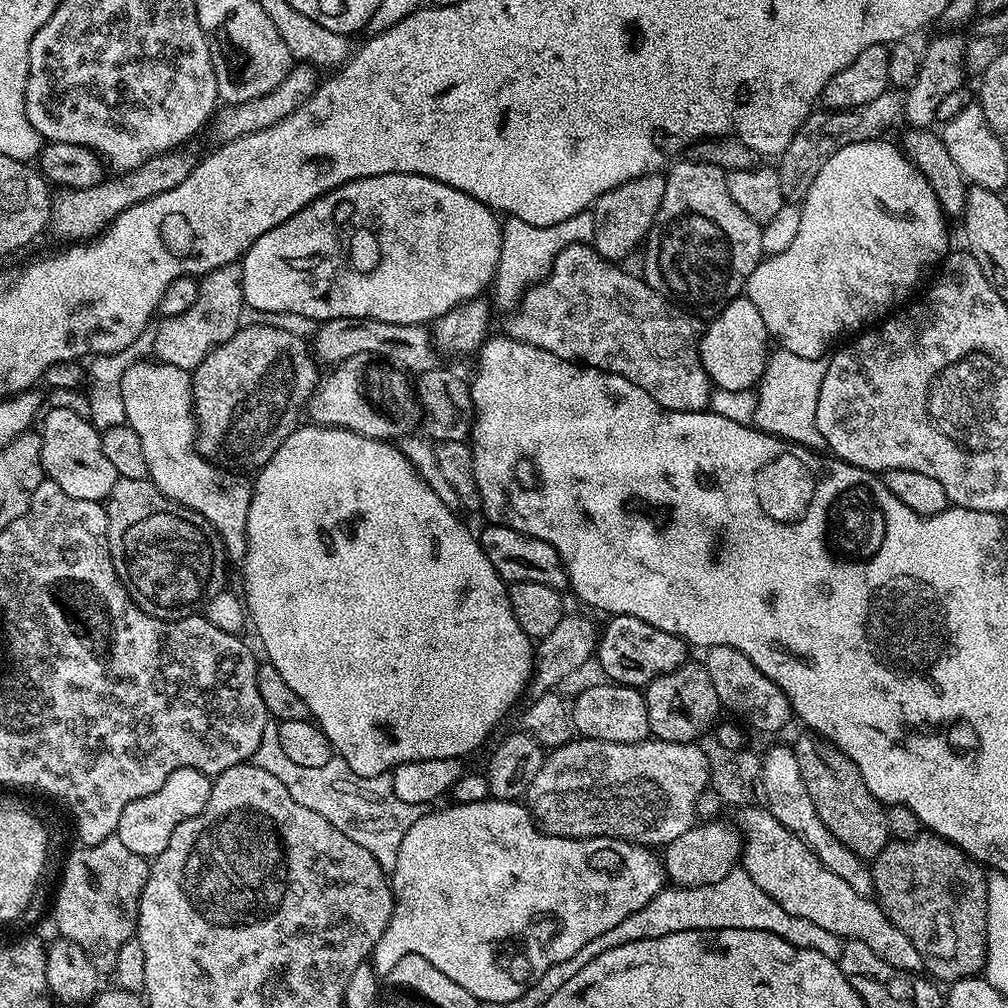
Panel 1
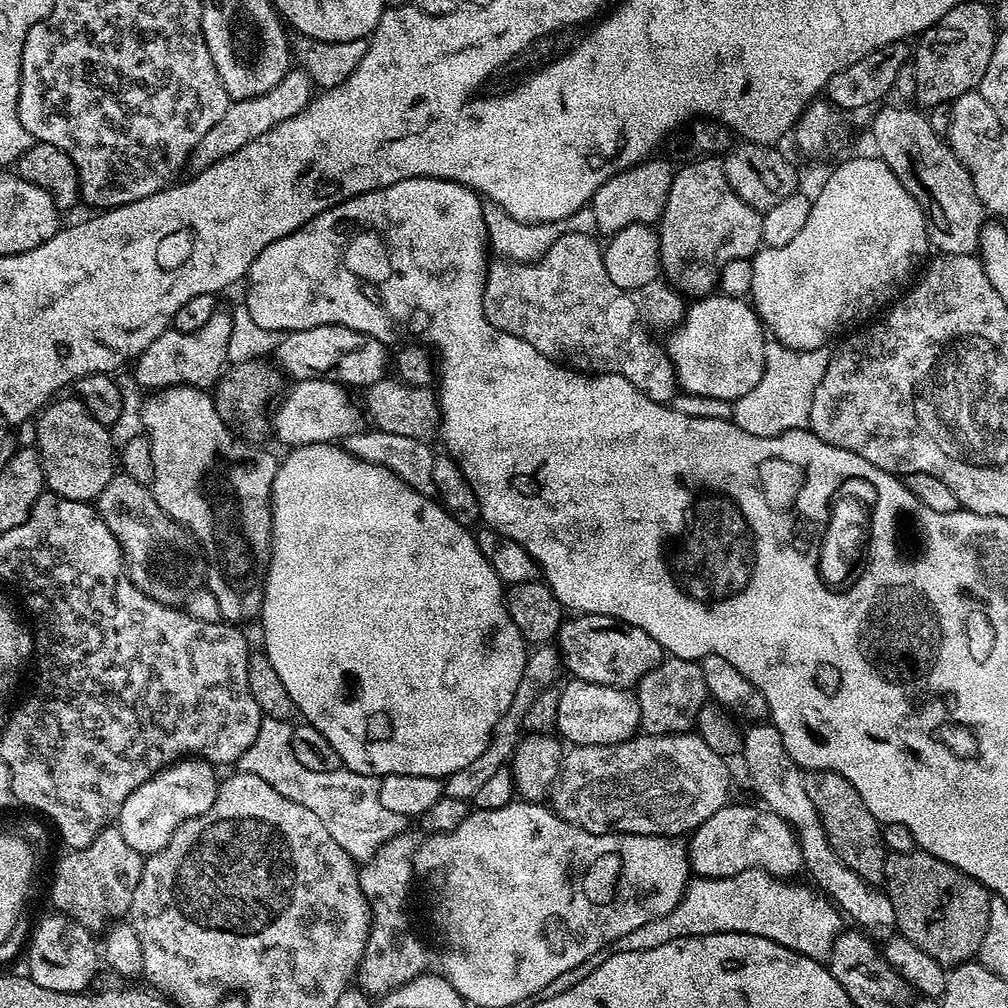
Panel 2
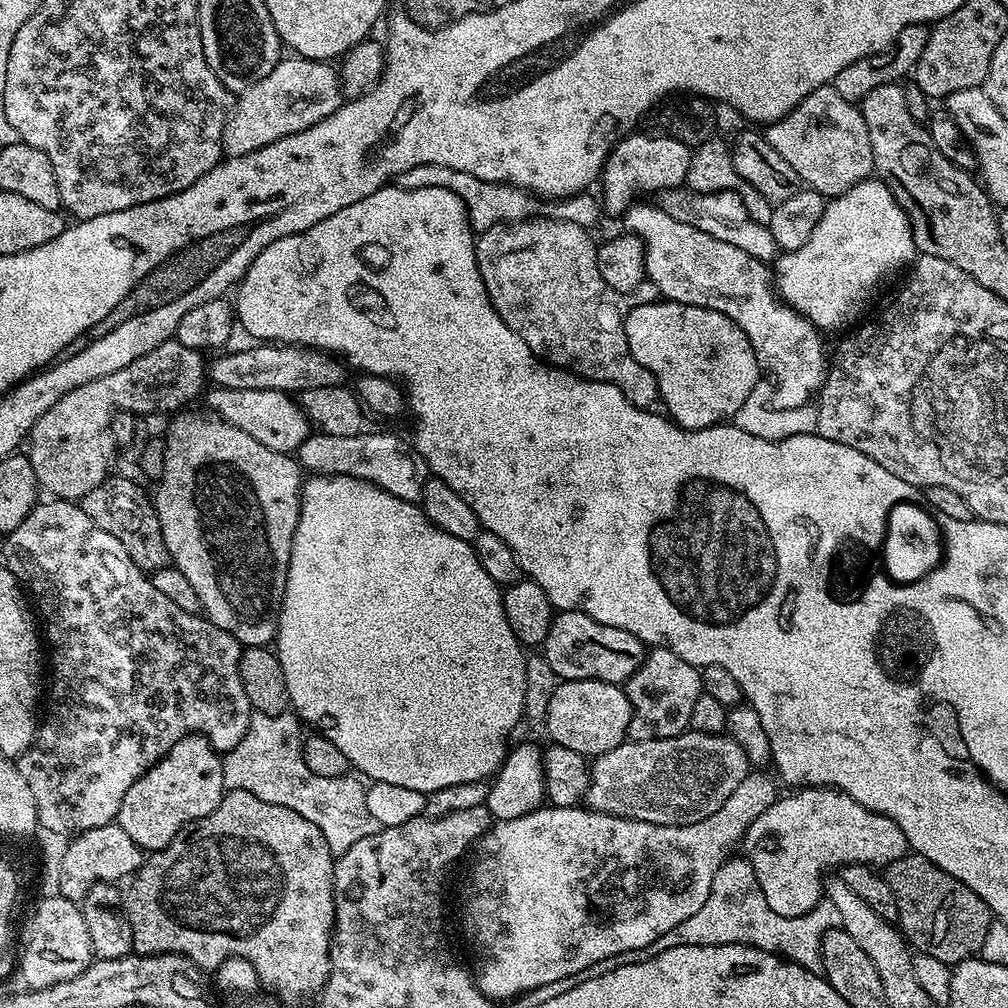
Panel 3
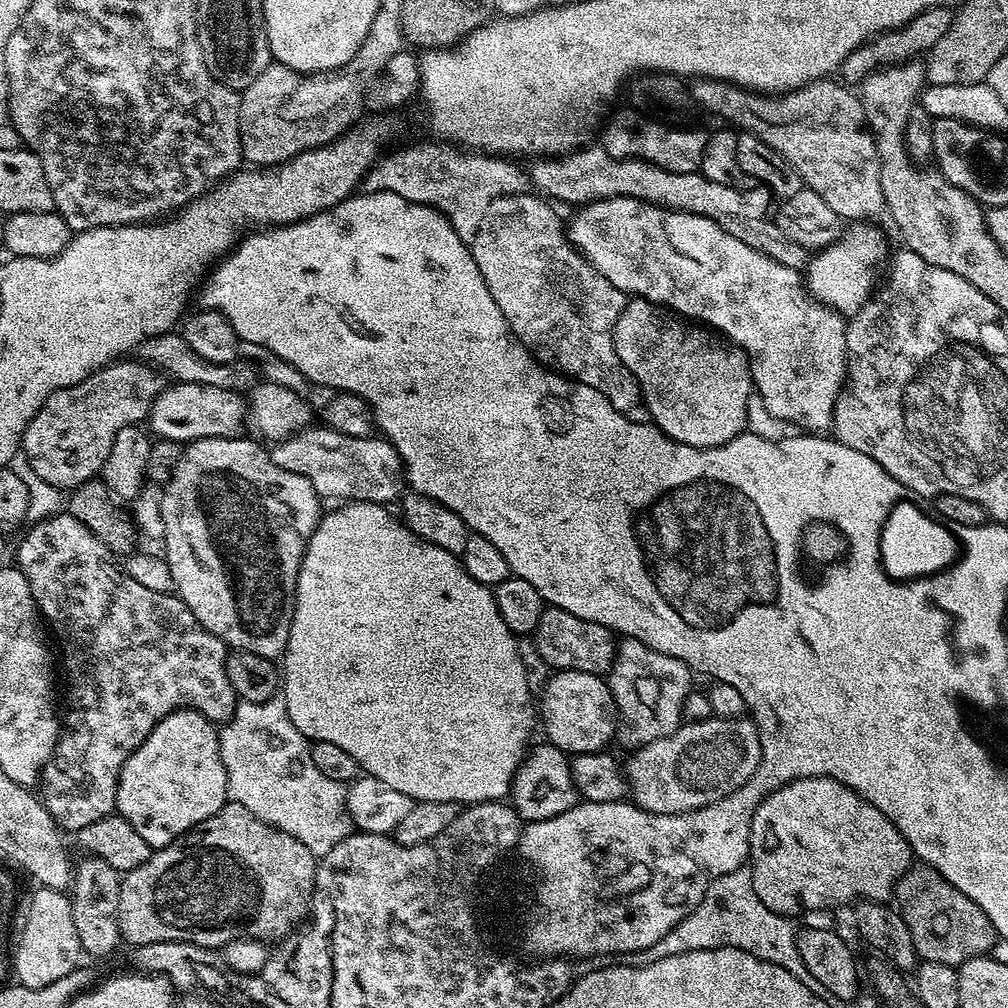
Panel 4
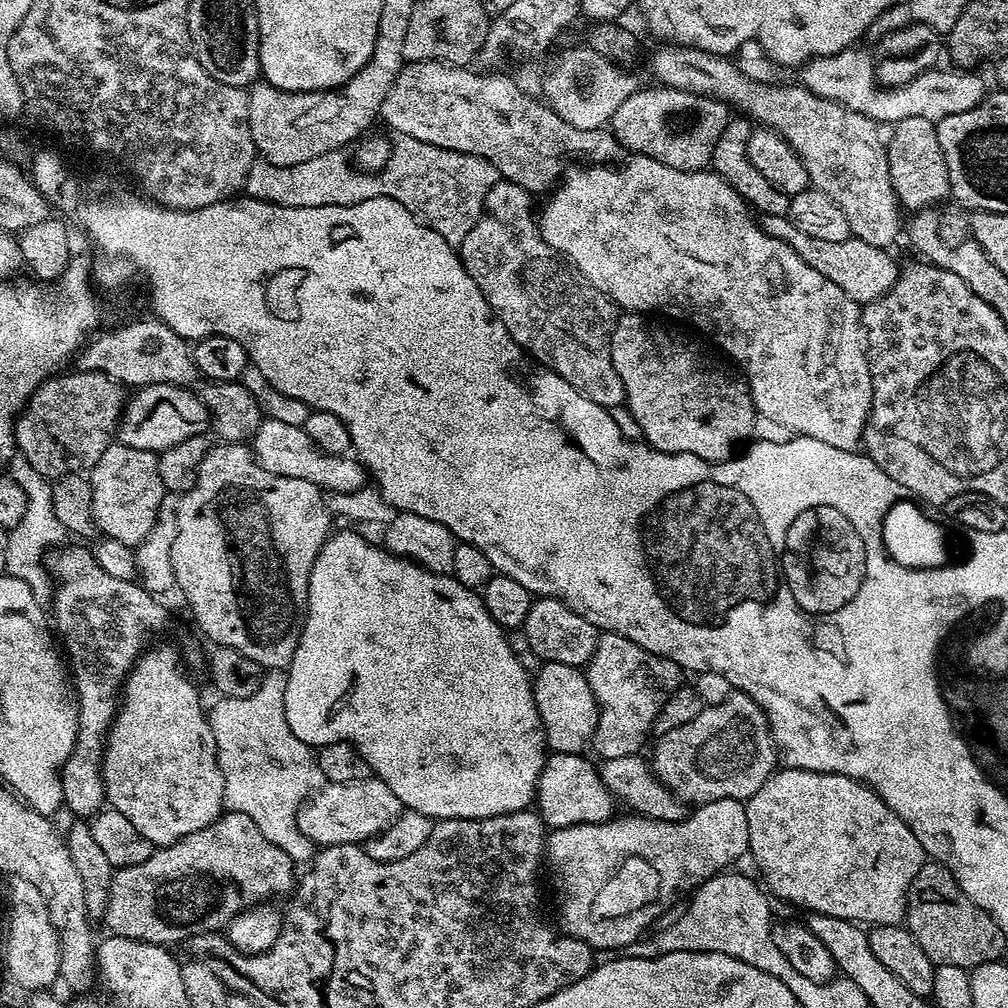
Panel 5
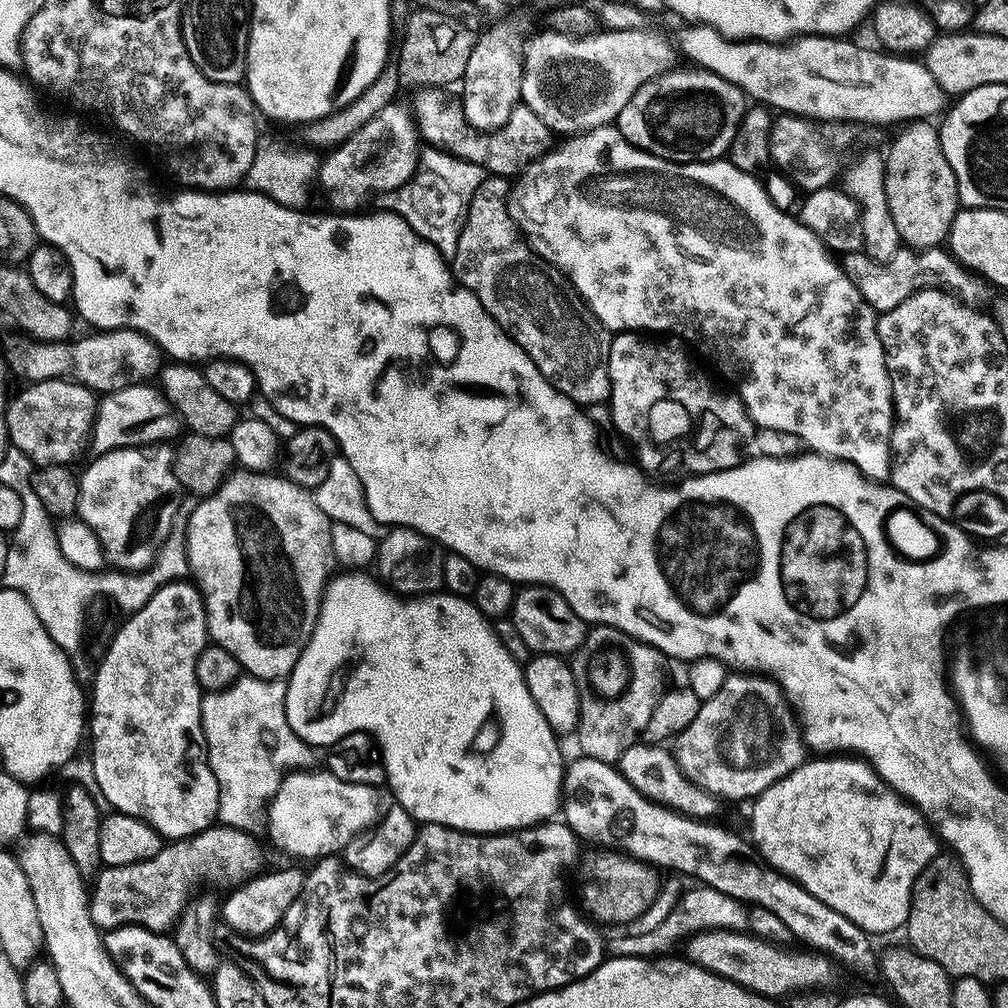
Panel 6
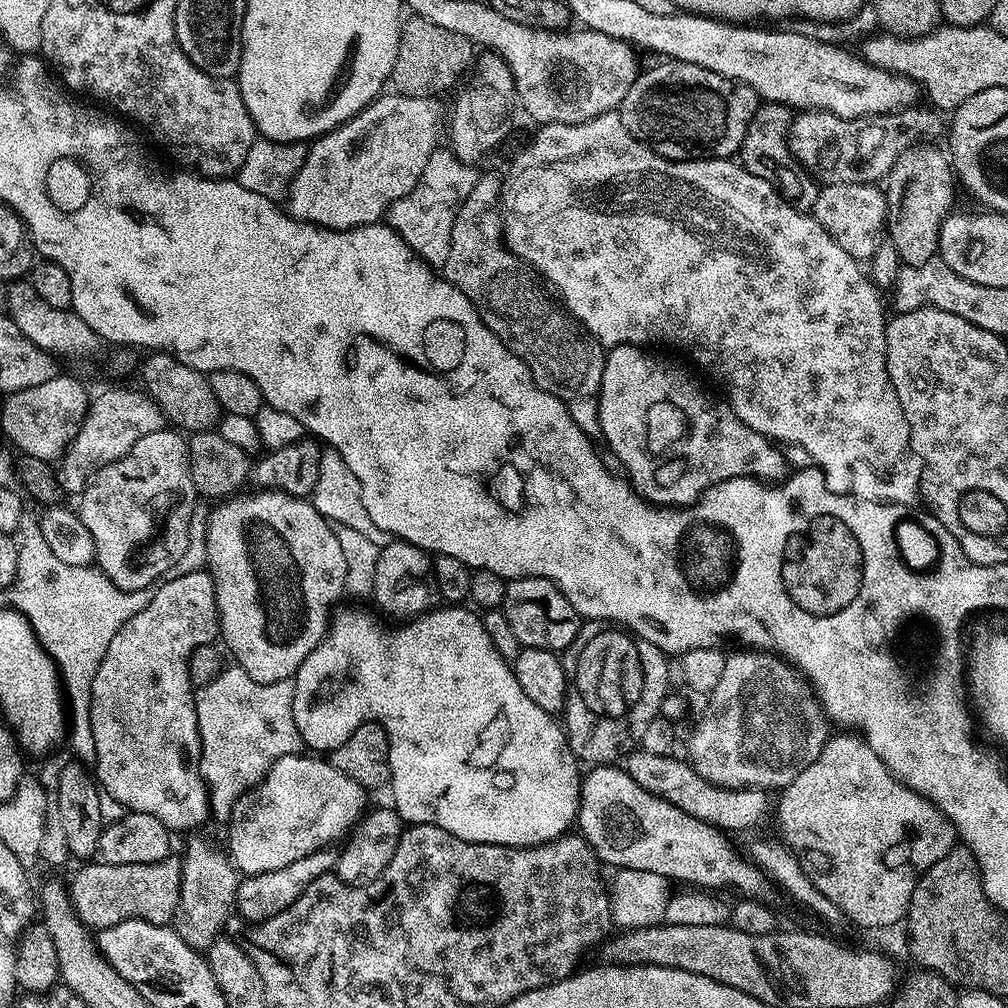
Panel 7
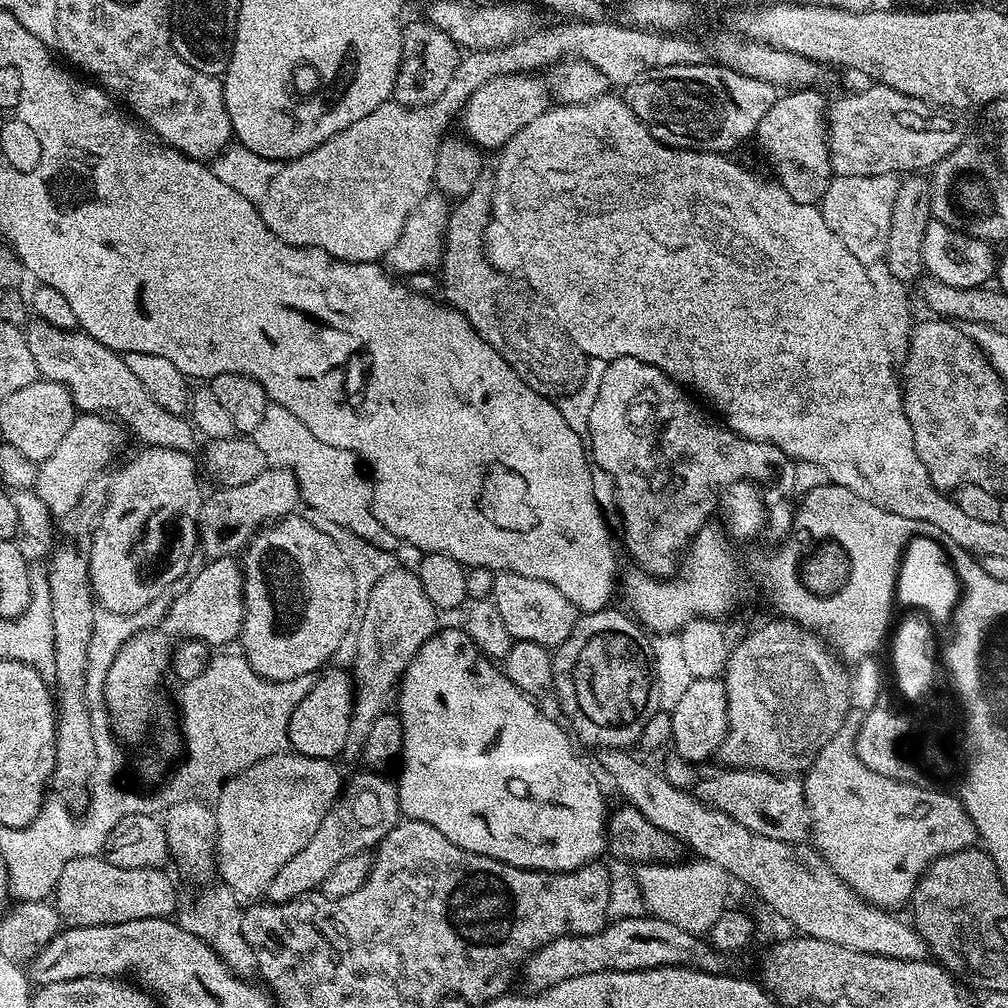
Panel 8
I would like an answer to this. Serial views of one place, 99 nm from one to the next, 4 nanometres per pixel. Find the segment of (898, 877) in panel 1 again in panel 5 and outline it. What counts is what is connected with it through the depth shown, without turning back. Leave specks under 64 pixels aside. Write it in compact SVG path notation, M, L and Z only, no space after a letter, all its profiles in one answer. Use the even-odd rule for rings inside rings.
M926 862L922 870L918 870L918 878L908 891L908 911L906 913L906 927L912 937L926 950L926 958L930 958L933 964L945 964L946 966L958 966L959 968L974 969L979 964L1000 960L1004 944L1002 933L994 918L986 910L982 910L977 904L960 889L958 882L950 874L945 864Z

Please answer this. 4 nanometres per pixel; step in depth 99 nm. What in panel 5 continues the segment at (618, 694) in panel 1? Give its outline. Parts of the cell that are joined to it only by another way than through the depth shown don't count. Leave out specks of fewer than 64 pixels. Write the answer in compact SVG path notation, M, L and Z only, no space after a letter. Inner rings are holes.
M544 662L534 673L532 693L538 706L540 724L544 727L545 745L552 752L583 753L583 748L592 744L600 713L587 675L581 669L562 662Z

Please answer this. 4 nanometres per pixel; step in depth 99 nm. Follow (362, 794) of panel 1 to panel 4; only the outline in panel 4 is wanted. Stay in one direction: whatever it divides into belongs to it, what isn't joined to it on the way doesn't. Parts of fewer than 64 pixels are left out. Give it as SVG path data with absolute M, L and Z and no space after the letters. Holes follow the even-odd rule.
M277 694L271 696L266 702L246 702L240 700L236 705L234 714L219 729L220 733L220 757L226 766L226 786L228 787L228 799L233 804L241 804L246 806L246 810L250 810L250 814L254 814L262 822L266 822L270 826L274 826L278 830L282 830L286 834L290 834L294 838L298 838L298 842L302 842L302 846L306 846L306 850L310 850L313 856L319 858L330 854L330 850L334 850L334 846L338 846L338 842L343 836L349 835L350 821L342 811L346 804L346 788L345 785L334 782L330 778L326 778L326 774L321 774L318 766L314 766L314 758L312 757L312 749L308 737L303 736L298 730L298 726L294 726L294 722L290 722L290 714L286 710L286 702L283 695Z

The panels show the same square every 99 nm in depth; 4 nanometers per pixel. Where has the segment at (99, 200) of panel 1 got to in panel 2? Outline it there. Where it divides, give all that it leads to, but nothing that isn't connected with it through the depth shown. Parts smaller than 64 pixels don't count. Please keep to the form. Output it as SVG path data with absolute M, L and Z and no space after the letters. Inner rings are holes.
M289 70L276 86L266 90L266 94L258 94L245 100L232 100L226 114L222 114L222 122L214 122L214 126L210 126L210 130L202 134L198 146L194 146L190 164L193 164L196 172L201 172L214 166L214 162L222 162L222 158L234 154L234 150L242 150L242 146L254 142L254 138L262 138L266 130L274 130L278 122L294 118L294 114L298 114L313 98L314 85L307 73L303 70Z

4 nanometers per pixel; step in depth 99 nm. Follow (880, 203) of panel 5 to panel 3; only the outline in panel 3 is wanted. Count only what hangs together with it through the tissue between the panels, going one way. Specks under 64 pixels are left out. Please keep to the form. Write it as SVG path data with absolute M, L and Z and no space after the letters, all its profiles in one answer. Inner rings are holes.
M831 86L811 92L790 114L767 125L762 135L794 166L798 178L825 198L840 196L850 186L869 179L875 169L870 136L859 107L847 102Z

